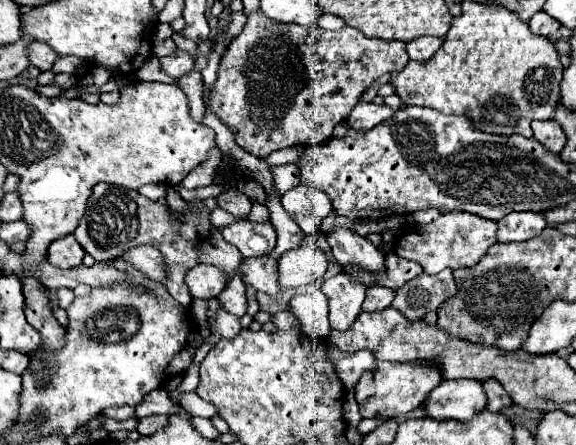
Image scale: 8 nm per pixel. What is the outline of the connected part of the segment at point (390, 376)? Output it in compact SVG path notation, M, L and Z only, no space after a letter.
M375 362L371 374L363 374L359 386L355 386L355 400L363 418L397 418L415 410L427 400L427 394L439 386L441 370L429 362Z

